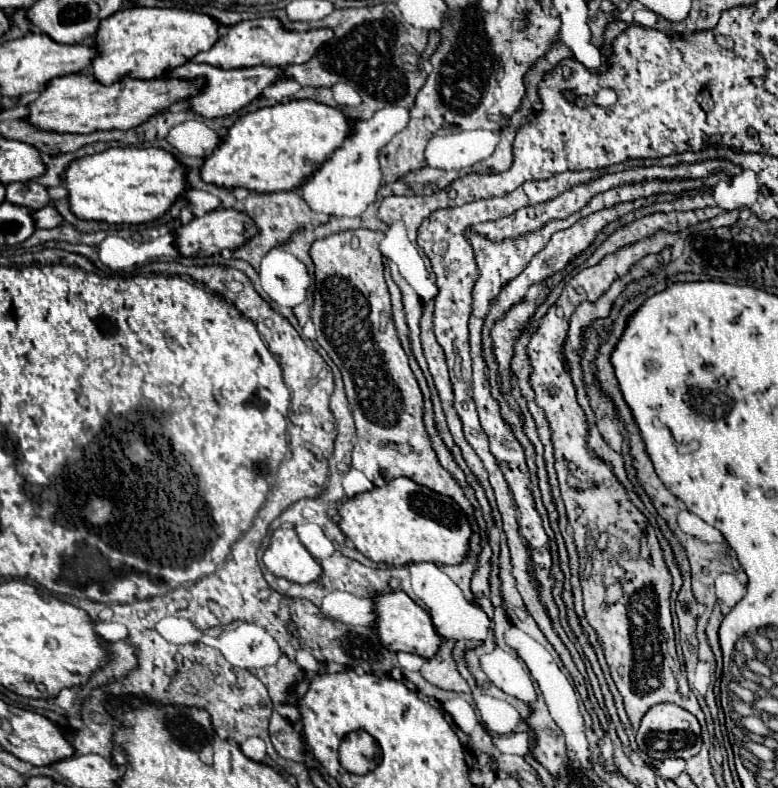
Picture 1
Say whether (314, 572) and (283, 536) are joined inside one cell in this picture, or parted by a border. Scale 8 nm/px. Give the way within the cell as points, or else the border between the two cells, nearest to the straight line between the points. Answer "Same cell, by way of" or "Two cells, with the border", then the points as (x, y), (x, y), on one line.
Same cell, by way of (292, 559)

